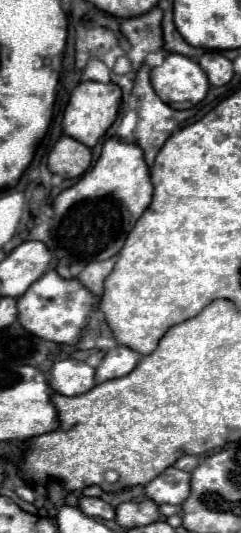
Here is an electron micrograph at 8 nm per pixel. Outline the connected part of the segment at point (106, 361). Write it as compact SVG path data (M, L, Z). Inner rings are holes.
M116 347L104 355L100 365L96 367L96 383L104 383L110 379L118 379L128 375L138 365L140 355L128 347Z

